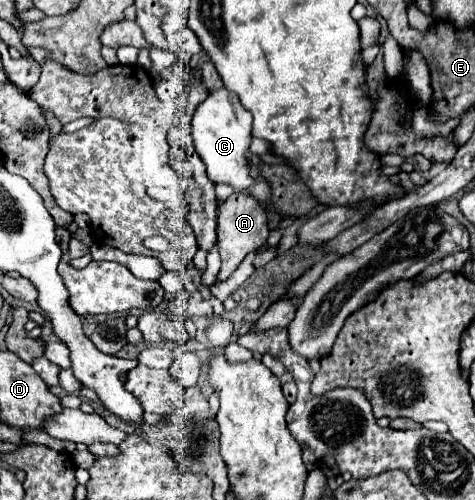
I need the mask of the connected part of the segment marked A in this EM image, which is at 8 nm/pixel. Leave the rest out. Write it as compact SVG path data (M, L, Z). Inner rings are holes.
M235 192L227 200L219 202L219 214L217 214L217 244L221 254L221 272L217 276L217 282L227 280L243 262L243 258L263 246L269 238L269 216L267 210L253 200L247 192Z

